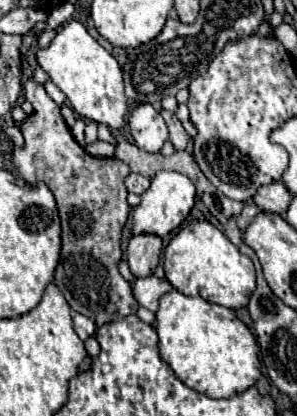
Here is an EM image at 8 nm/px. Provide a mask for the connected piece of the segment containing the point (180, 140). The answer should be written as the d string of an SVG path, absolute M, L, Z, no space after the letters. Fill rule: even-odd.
M161 110L161 116L163 116L163 120L165 120L167 126L169 126L169 140L171 140L173 148L175 148L175 150L185 150L189 138L187 138L187 132L183 130L179 118L175 116L175 112L165 112L165 110Z

